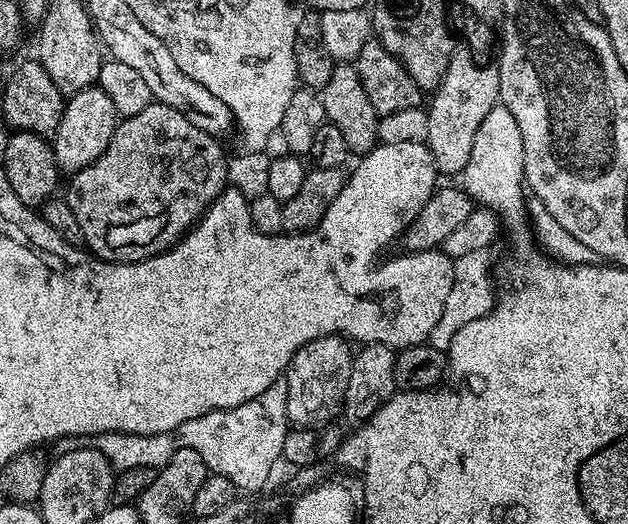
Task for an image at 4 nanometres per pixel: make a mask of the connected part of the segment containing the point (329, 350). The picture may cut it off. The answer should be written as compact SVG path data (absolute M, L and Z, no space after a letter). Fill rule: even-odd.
M339 335L308 341L297 351L283 378L284 411L293 426L324 427L335 413L341 412L353 356L353 346Z

